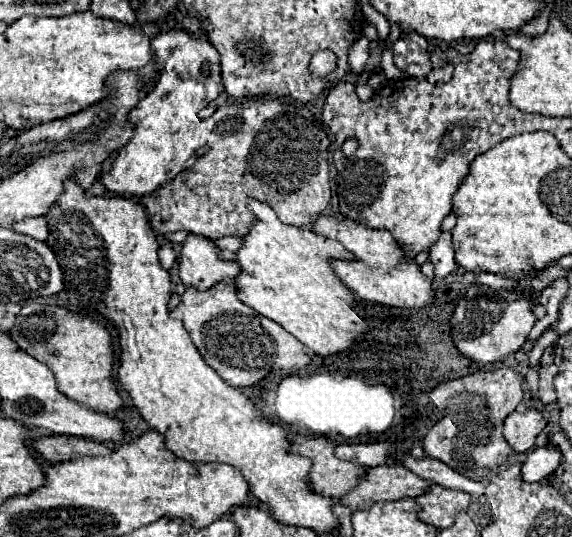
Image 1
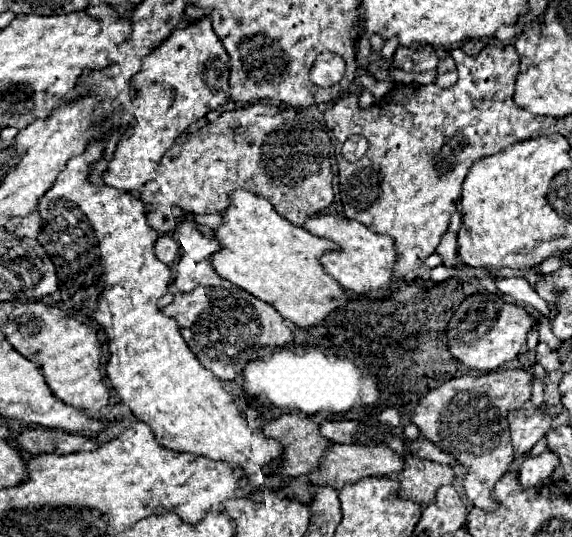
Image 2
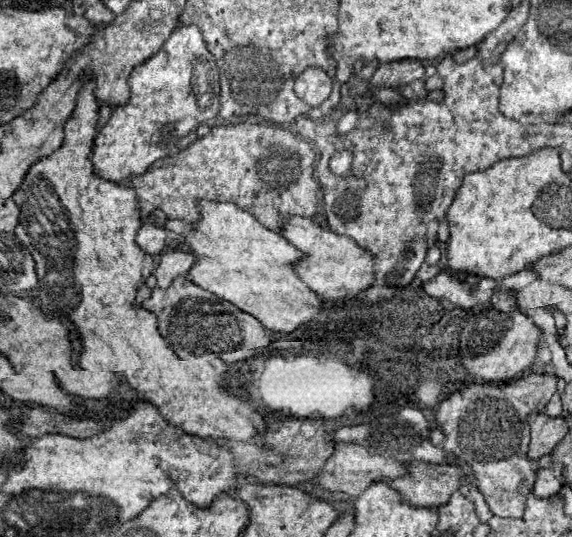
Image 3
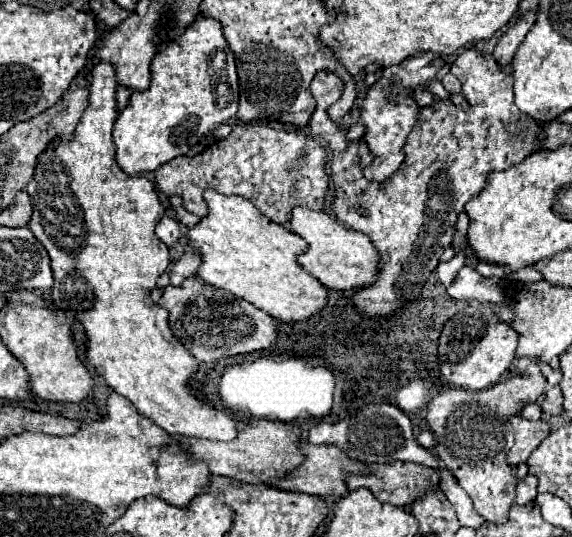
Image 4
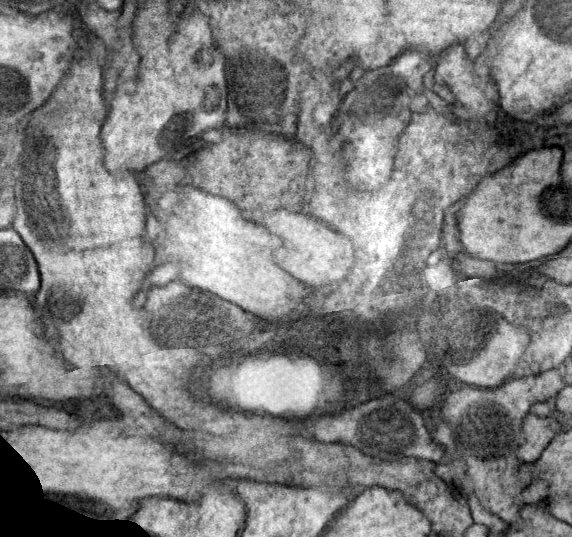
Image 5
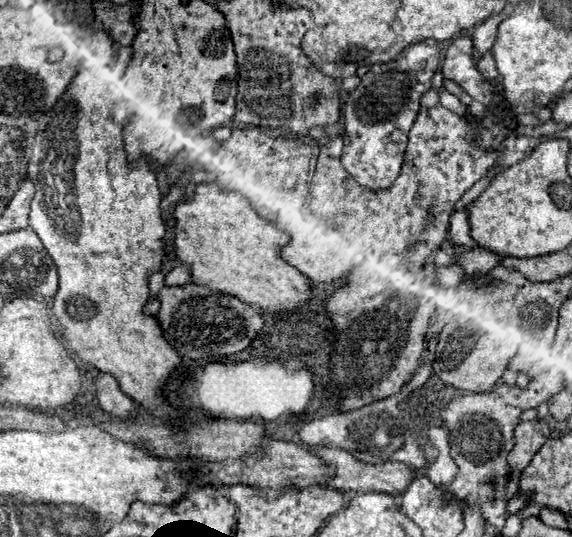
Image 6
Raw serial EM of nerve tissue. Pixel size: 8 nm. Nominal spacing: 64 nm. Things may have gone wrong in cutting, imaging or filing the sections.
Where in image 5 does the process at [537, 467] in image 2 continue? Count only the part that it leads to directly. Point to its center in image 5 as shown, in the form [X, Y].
[535, 494]

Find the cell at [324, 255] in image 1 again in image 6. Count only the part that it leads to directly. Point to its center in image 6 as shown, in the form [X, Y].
[225, 246]

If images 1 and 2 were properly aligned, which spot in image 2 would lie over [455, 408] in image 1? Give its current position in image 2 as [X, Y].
[460, 410]

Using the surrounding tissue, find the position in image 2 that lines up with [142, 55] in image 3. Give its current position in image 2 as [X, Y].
[155, 42]

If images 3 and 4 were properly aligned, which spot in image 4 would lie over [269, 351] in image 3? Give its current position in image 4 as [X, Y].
[253, 354]

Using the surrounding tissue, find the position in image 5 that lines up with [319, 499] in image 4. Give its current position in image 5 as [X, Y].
[332, 497]

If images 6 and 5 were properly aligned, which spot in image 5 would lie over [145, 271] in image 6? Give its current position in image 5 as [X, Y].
[127, 269]

